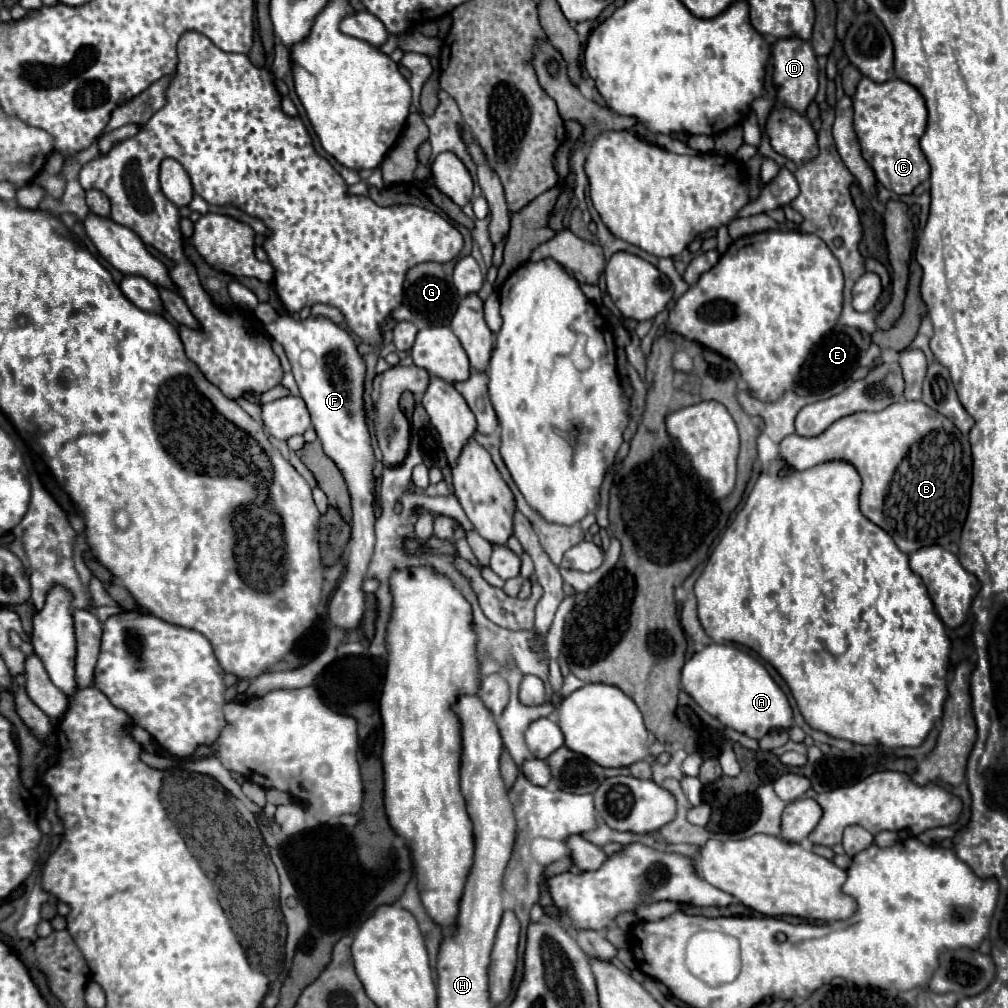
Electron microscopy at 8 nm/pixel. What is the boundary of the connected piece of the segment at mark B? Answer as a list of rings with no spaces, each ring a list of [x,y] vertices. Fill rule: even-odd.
[[[898,402],[890,404],[880,412],[856,412],[836,420],[820,436],[804,438],[798,434],[786,436],[780,442],[780,456],[796,470],[812,468],[820,462],[834,458],[844,458],[856,466],[862,476],[860,510],[862,514],[886,530],[898,548],[906,554],[916,552],[922,546],[948,546],[960,540],[960,530],[968,512],[968,488],[970,488],[970,444],[968,438],[936,410],[928,408],[924,402]]]

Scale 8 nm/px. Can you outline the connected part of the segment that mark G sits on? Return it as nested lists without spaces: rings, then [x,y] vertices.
[[[454,260],[450,262],[422,262],[416,264],[406,272],[406,282],[404,282],[404,306],[410,308],[414,316],[422,316],[422,320],[430,326],[448,326],[456,304],[458,304],[458,294],[454,294],[452,286],[452,268]]]

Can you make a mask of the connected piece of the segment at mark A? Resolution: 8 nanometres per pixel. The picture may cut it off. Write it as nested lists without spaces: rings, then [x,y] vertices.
[[[708,644],[696,652],[682,668],[682,686],[702,710],[746,736],[760,740],[770,730],[792,726],[792,708],[786,694],[760,662],[732,646]]]

